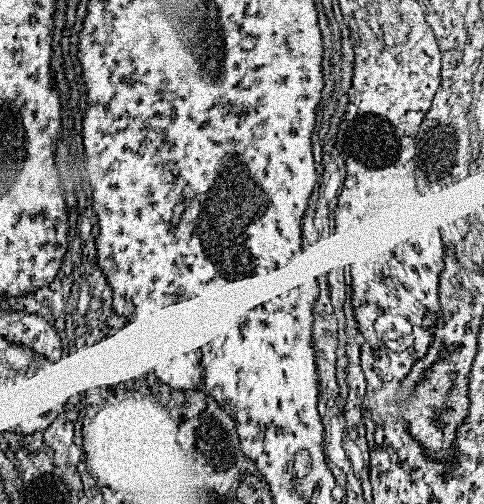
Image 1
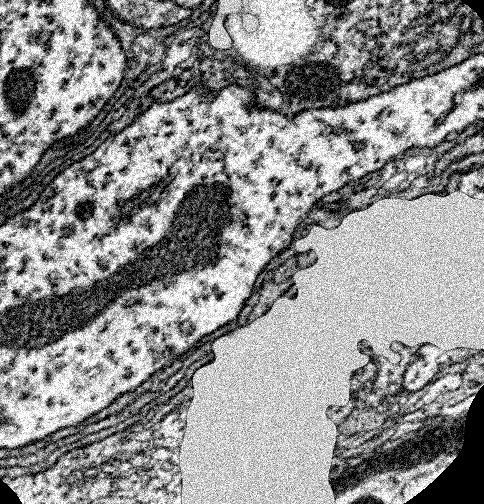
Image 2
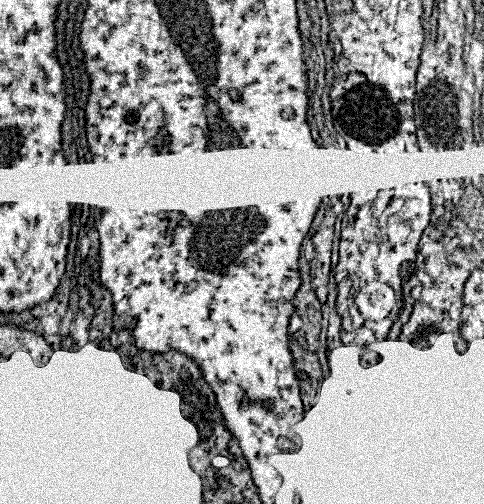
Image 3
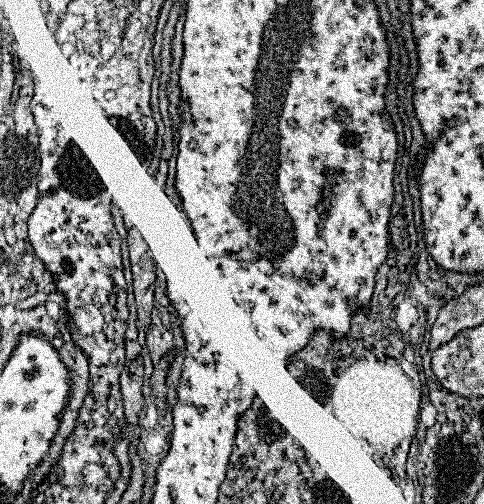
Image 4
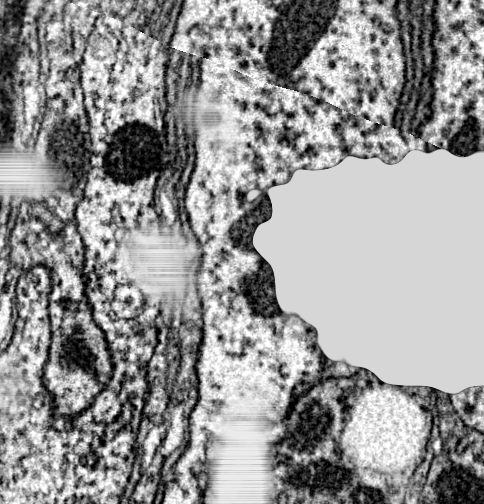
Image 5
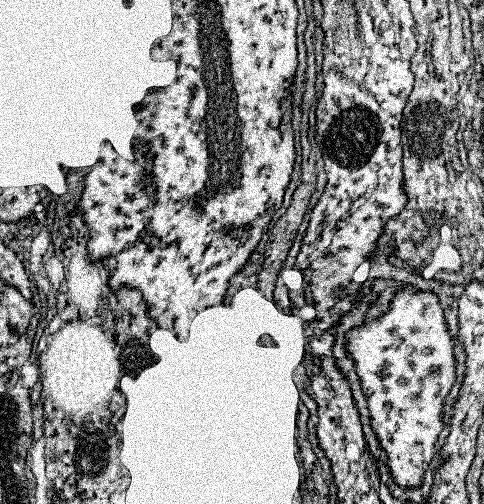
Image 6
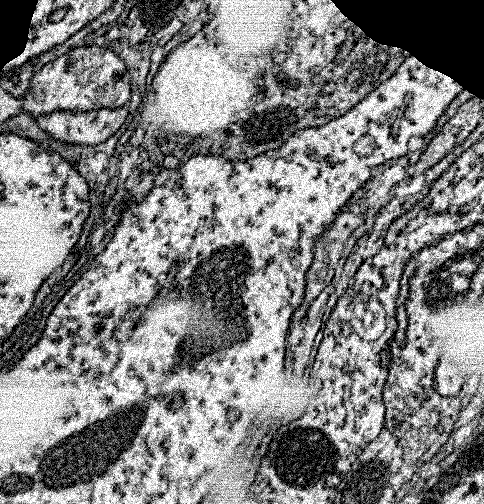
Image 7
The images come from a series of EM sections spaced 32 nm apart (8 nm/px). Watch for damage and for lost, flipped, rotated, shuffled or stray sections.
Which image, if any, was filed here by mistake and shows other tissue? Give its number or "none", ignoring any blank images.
none

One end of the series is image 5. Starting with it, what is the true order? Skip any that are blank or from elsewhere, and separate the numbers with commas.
5, 1, 7, 3, 2, 4, 6

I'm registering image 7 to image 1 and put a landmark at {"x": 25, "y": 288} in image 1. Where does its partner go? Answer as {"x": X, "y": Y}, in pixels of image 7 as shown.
{"x": 63, "y": 163}

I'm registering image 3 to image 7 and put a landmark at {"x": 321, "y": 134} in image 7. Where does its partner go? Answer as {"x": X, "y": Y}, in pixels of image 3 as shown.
{"x": 242, "y": 433}

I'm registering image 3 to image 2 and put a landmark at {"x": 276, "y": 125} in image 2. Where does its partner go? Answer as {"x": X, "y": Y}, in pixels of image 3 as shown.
{"x": 198, "y": 341}

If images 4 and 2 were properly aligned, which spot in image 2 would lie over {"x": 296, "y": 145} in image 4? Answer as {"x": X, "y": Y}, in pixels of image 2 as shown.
{"x": 118, "y": 247}

